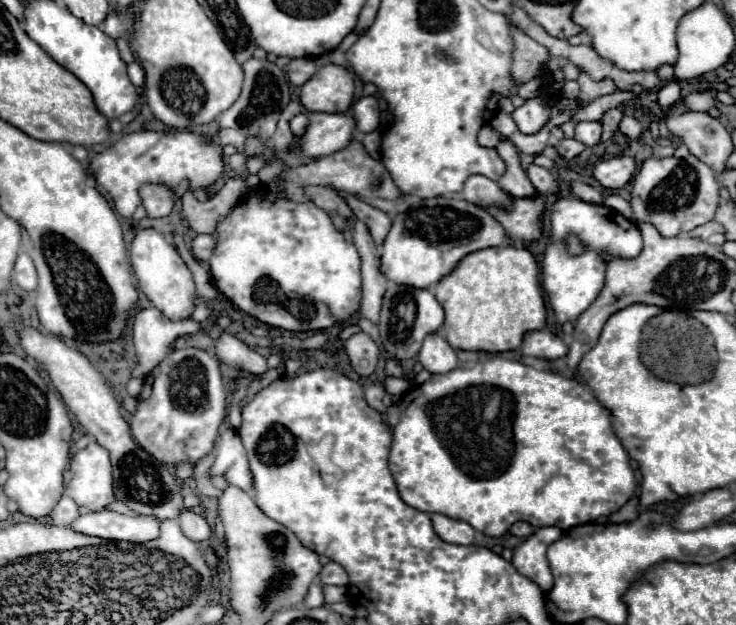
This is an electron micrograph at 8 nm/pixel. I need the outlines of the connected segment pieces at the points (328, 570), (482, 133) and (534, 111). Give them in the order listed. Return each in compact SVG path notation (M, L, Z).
M329 561L329 563L323 567L319 579L321 579L323 585L347 585L347 583L349 583L347 571L345 571L339 563L335 563L335 561Z
M483 125L483 127L479 129L477 141L479 141L479 145L483 145L483 147L495 147L495 145L501 141L501 135L499 135L491 125Z
M527 99L521 107L517 107L511 113L513 121L517 123L521 133L537 133L543 125L547 125L549 117L551 117L551 107L543 101L543 99Z

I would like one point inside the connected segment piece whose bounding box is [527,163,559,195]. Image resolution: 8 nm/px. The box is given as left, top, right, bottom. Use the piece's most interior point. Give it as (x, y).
(543, 180)

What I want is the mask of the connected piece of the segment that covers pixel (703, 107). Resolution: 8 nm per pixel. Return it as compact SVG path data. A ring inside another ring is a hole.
M707 89L707 91L691 91L691 93L687 93L681 99L681 103L689 111L709 111L717 103L717 99L715 99L715 91Z

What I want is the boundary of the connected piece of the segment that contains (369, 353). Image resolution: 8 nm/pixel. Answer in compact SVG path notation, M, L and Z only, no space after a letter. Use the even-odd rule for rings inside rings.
M357 333L345 341L347 357L353 365L353 369L361 377L369 377L375 371L377 359L379 359L379 347L367 333Z

